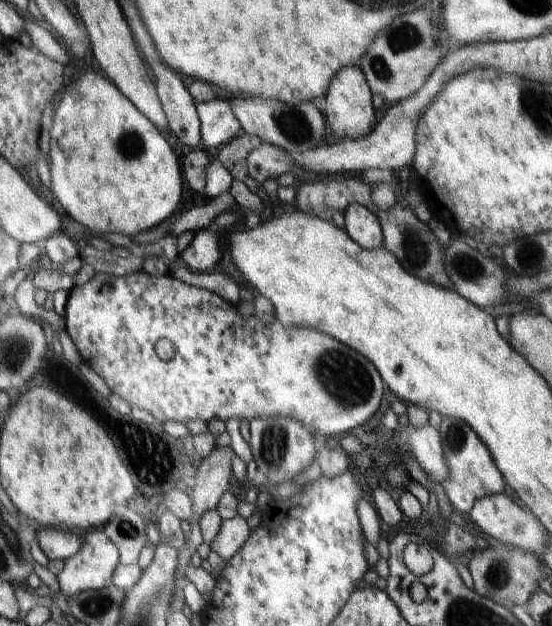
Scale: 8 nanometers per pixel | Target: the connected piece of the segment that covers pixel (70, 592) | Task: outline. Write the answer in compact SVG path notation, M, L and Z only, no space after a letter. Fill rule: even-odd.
M92 528L82 537L80 550L74 556L64 560L64 568L57 576L59 592L62 592L65 598L70 599L70 596L76 596L80 592L108 588L113 585L112 574L120 563L118 550L106 533L101 528Z

